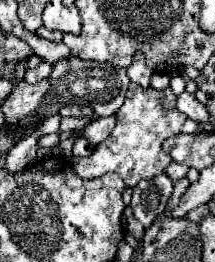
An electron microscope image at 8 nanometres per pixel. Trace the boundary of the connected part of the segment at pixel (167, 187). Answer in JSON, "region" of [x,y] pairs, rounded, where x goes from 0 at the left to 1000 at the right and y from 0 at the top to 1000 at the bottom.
{"region":[[[777,664],[665,687],[619,718],[609,794],[628,832],[665,855],[665,870],[693,870],[712,840],[767,809],[795,733],[805,733],[805,695],[777,679]]]}

